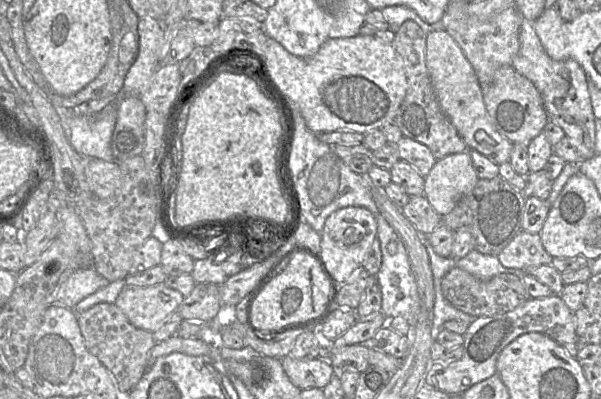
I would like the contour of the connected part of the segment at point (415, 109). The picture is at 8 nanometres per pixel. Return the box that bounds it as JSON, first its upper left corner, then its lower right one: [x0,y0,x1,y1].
[391,20,469,160]

